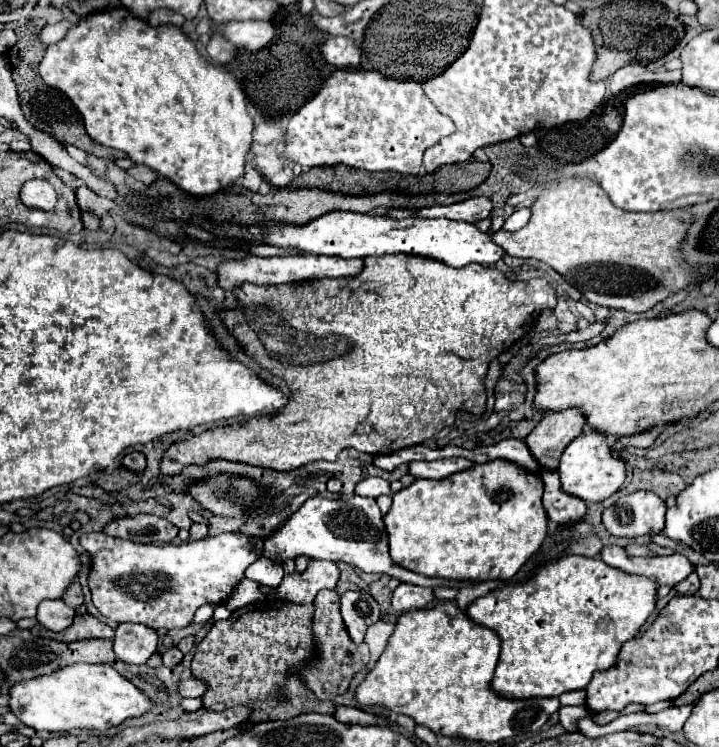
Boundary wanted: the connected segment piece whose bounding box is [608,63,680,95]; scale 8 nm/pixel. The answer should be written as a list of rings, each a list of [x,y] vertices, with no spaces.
[[[630,63],[622,69],[618,69],[610,79],[608,87],[612,95],[616,95],[632,85],[640,83],[678,83],[680,81],[680,71],[664,71],[664,73],[650,73],[646,71],[644,65],[640,63]]]

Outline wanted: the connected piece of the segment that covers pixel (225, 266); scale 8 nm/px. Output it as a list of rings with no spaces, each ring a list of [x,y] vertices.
[[[286,255],[286,257],[244,257],[236,261],[224,261],[218,265],[218,283],[226,293],[232,293],[236,285],[242,283],[258,283],[258,285],[280,285],[280,283],[296,283],[304,279],[352,279],[358,277],[364,269],[364,259],[342,259],[330,255]]]

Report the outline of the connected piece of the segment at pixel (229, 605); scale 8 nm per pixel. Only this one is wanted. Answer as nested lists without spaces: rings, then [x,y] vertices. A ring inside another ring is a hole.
[[[240,581],[234,589],[234,593],[230,595],[230,601],[226,601],[226,609],[228,611],[236,611],[244,605],[250,605],[250,603],[256,603],[256,601],[264,601],[266,595],[258,589],[260,585],[256,581]]]

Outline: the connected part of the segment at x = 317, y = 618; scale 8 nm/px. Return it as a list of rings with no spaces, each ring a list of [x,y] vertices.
[[[322,589],[316,599],[314,599],[314,639],[316,639],[316,649],[318,649],[318,661],[312,667],[302,667],[298,669],[298,673],[304,675],[306,685],[310,691],[316,693],[316,697],[320,699],[334,699],[338,695],[342,695],[352,677],[366,667],[366,663],[370,661],[370,653],[368,653],[368,645],[360,643],[356,645],[344,625],[344,619],[340,615],[340,595],[334,589]]]

